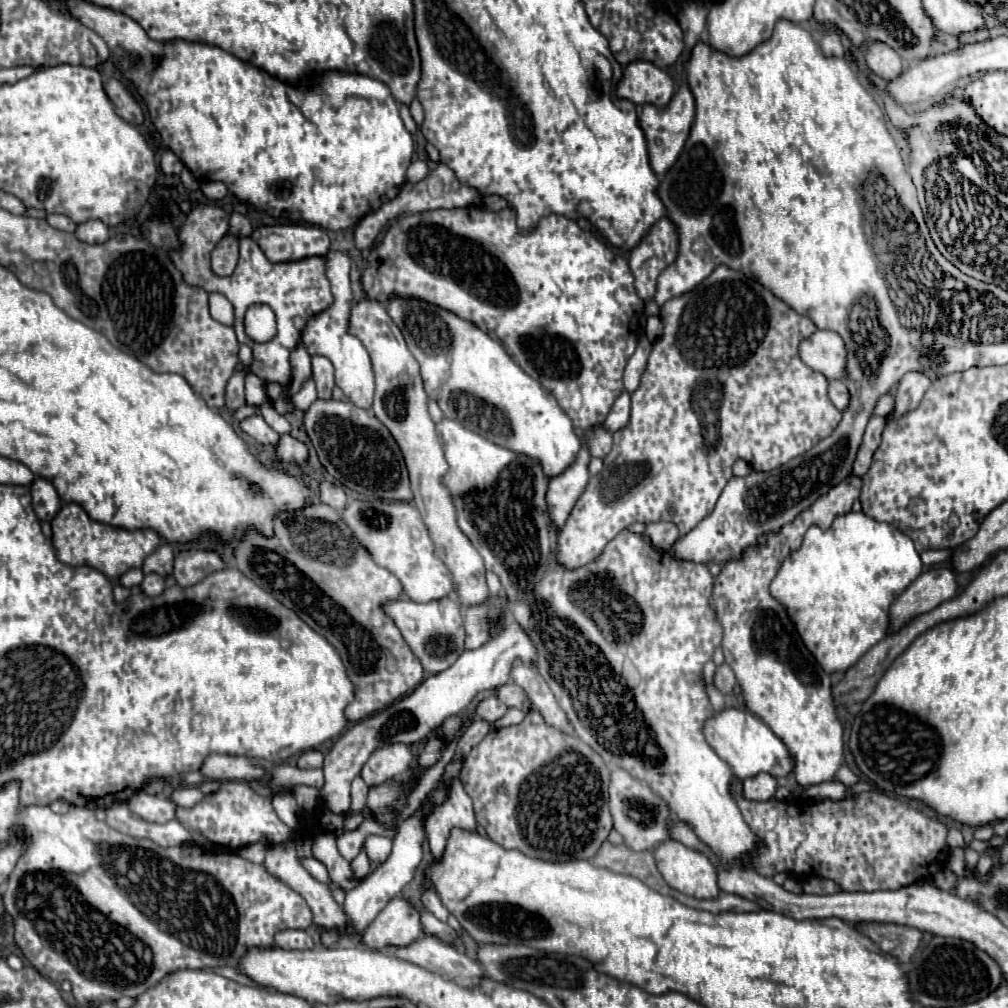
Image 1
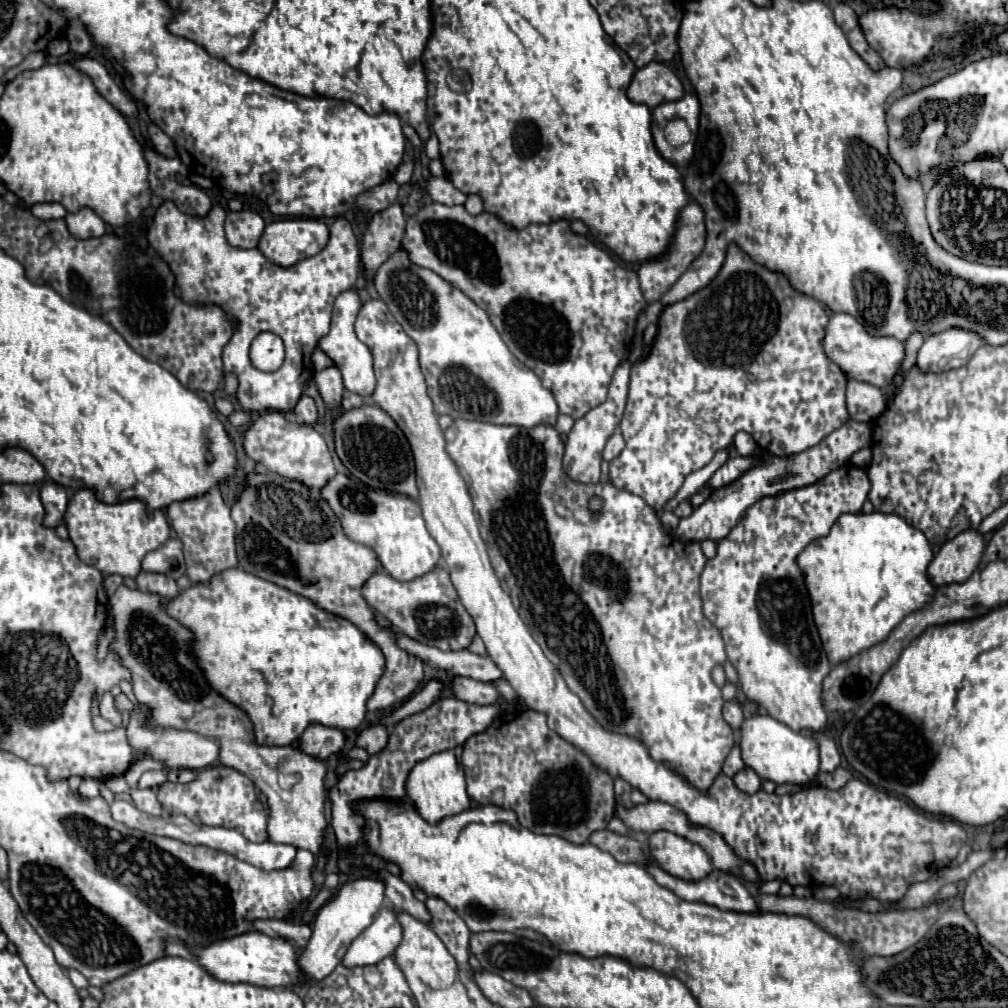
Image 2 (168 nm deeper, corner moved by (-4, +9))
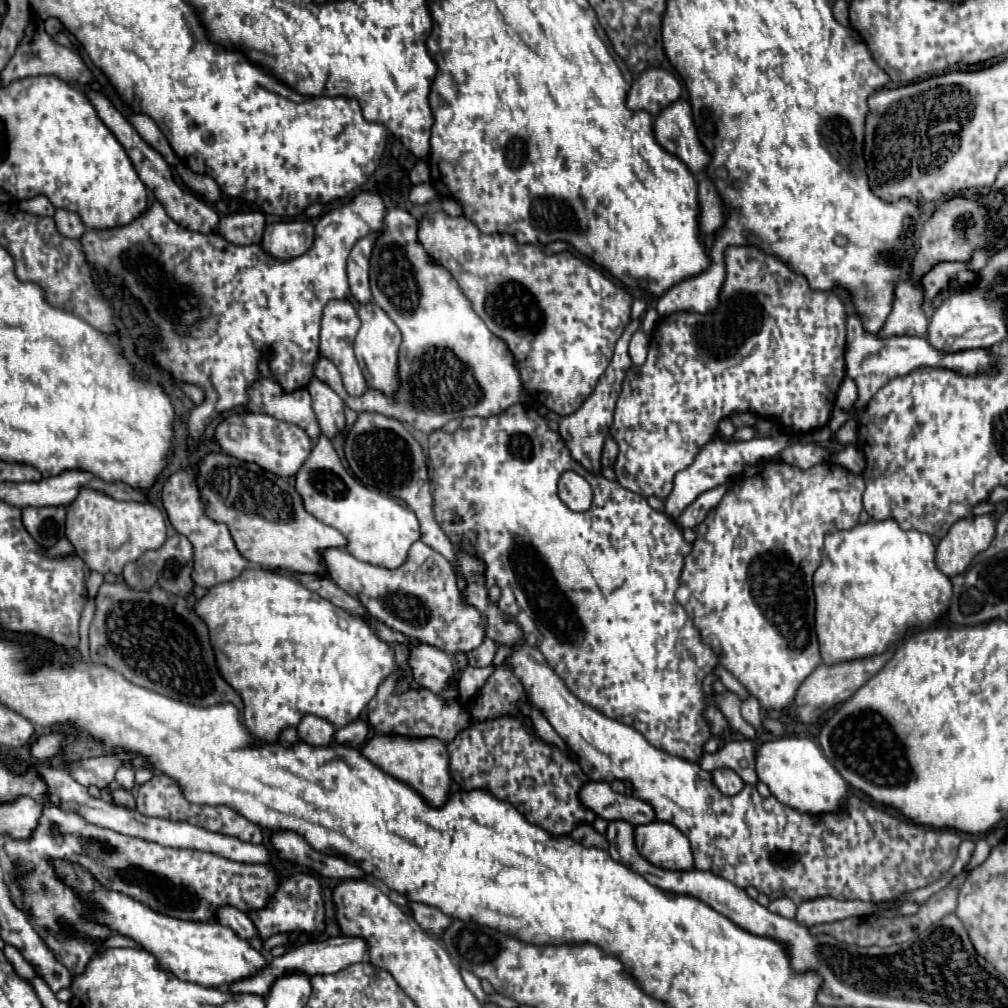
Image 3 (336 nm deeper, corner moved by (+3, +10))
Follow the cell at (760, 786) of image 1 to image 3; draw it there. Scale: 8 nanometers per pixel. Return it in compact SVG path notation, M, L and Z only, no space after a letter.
M715 769L711 773L711 779L713 779L713 785L723 793L723 795L737 795L745 783L741 781L741 777L731 771L731 769Z

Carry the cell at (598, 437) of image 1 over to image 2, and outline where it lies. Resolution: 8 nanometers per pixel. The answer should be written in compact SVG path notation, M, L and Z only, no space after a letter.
M616 430L610 438L608 438L608 442L606 442L606 446L604 446L604 460L612 460L612 458L616 458L616 454L620 454L620 450L624 448L624 438L622 438L622 434Z

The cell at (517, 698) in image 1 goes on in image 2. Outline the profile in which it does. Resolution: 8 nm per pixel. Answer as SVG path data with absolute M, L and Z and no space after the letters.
M404 634L398 636L398 646L410 654L416 654L422 662L426 662L430 668L436 670L450 670L454 674L468 676L480 682L490 682L490 684L504 678L502 670L488 656L478 656L472 654L470 650L442 652L432 646L424 646L422 642L416 642L412 638L406 638Z

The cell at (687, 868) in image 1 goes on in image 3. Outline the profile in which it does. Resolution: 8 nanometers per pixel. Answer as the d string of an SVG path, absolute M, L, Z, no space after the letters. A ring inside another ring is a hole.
M651 821L645 825L637 825L635 843L641 857L645 857L649 863L661 869L687 871L693 867L689 839L673 823ZM639 839L643 839L641 851L639 851Z

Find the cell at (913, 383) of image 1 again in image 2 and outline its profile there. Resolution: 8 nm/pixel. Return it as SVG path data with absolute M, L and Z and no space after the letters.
M946 330L942 334L928 336L918 350L916 366L920 372L944 372L948 368L960 368L982 346L976 334L966 330Z

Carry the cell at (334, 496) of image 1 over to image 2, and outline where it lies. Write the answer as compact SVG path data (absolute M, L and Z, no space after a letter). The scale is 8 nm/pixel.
M282 412L260 414L244 434L244 450L254 462L264 464L268 470L278 472L280 476L298 480L308 488L322 490L336 476L336 468L324 438L308 424L288 422Z

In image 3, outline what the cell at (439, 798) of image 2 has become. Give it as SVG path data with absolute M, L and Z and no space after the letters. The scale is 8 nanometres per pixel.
M373 735L363 747L363 755L369 757L375 765L385 769L385 773L405 781L409 787L417 789L429 805L441 805L449 797L449 757L445 743L435 737L401 737L401 735Z

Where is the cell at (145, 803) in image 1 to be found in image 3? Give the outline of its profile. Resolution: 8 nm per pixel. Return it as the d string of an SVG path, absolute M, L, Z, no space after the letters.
M115 789L115 791L111 791L111 797L113 797L115 805L123 805L127 809L135 809L135 797L127 789Z

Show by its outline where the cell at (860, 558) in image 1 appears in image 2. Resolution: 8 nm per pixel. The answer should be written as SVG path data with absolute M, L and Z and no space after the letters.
M882 512L842 514L828 536L810 542L798 554L796 564L804 572L814 624L832 664L840 664L876 642L882 642L906 614L920 610L920 606L930 602L934 586L926 576L926 568L932 558L932 548L920 530L906 524L904 518L896 514Z

